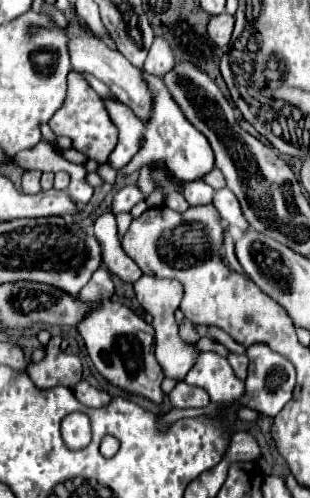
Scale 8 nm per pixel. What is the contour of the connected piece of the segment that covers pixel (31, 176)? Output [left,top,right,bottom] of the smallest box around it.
[23,170,41,194]

